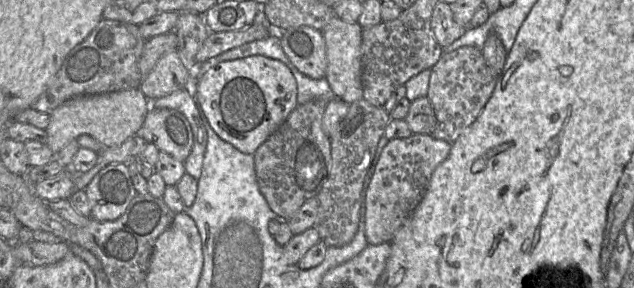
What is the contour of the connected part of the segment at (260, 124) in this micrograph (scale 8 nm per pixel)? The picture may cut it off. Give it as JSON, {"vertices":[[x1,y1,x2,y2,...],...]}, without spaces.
{"vertices":[[252,55,210,67,198,81,197,100,209,125,222,140,253,155,298,105,297,83,281,61]]}

